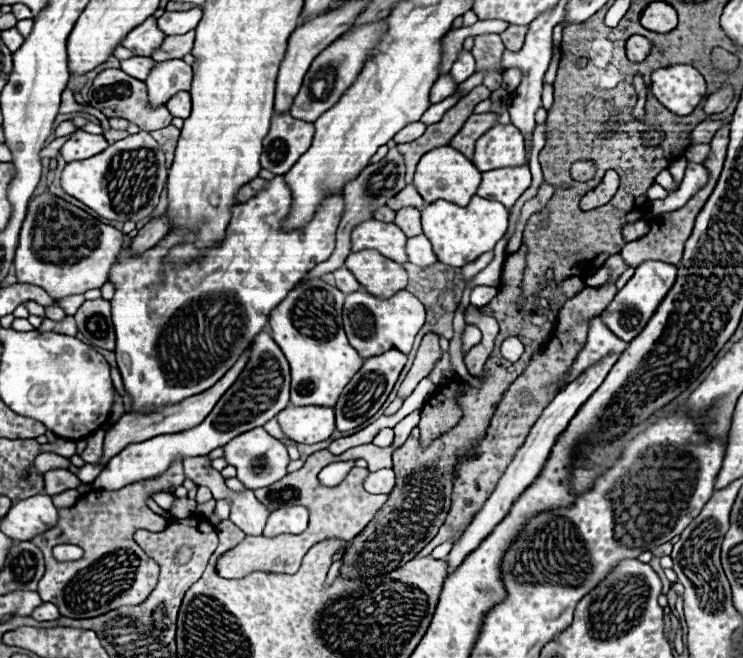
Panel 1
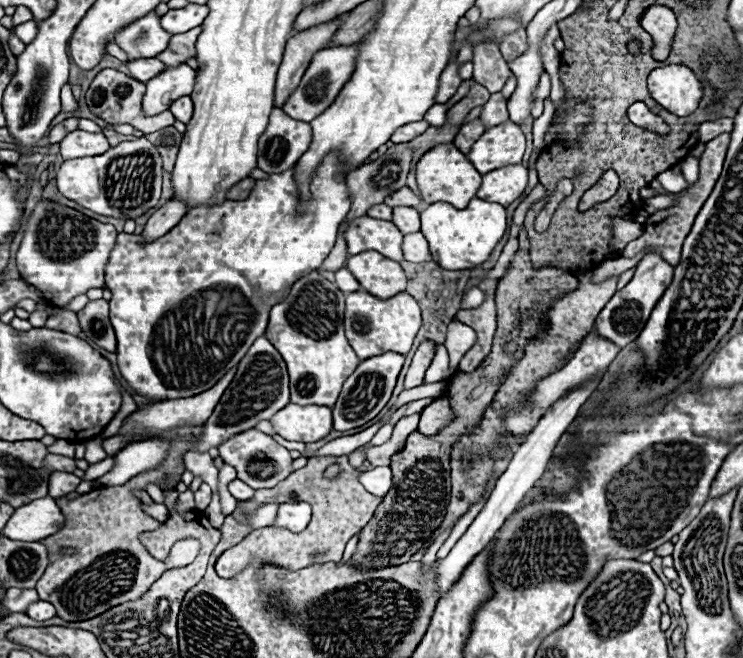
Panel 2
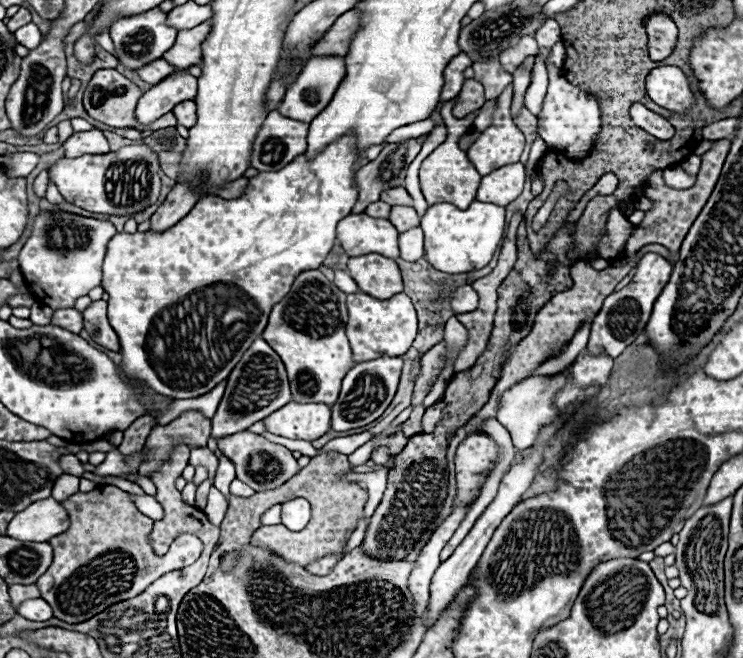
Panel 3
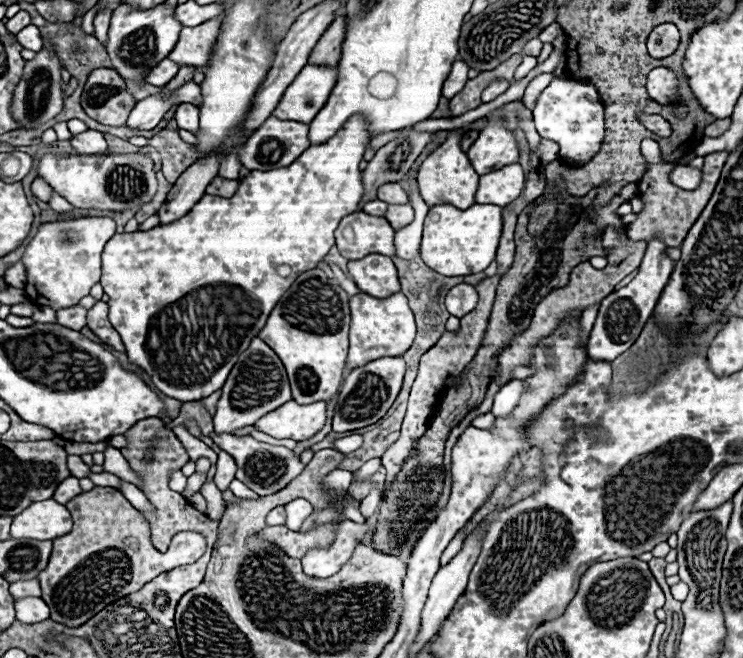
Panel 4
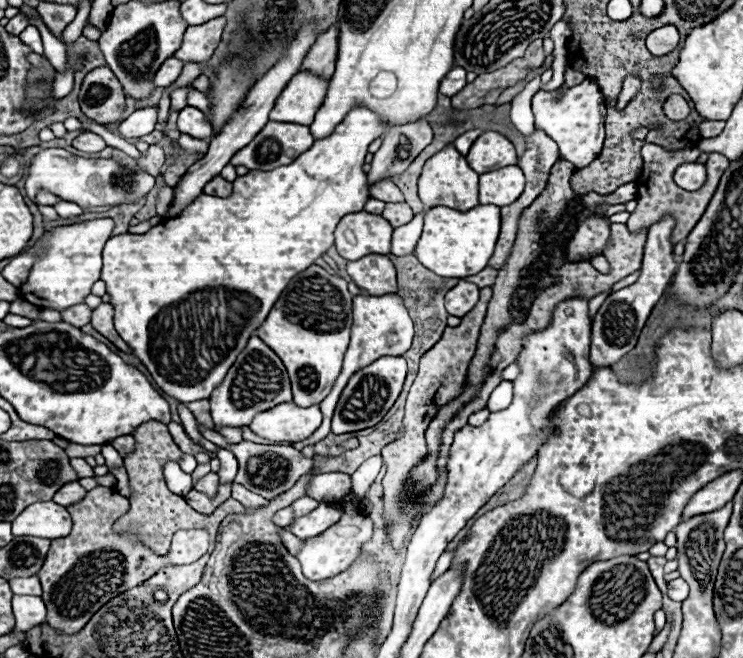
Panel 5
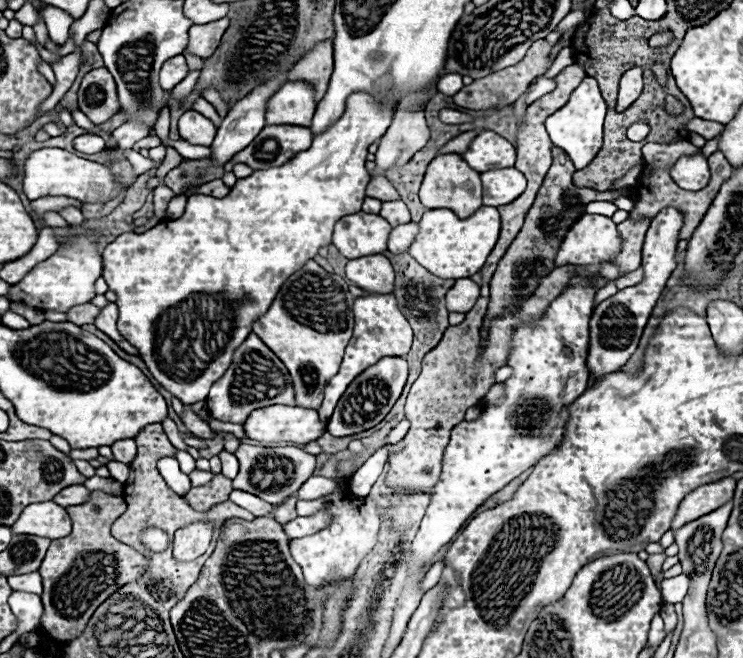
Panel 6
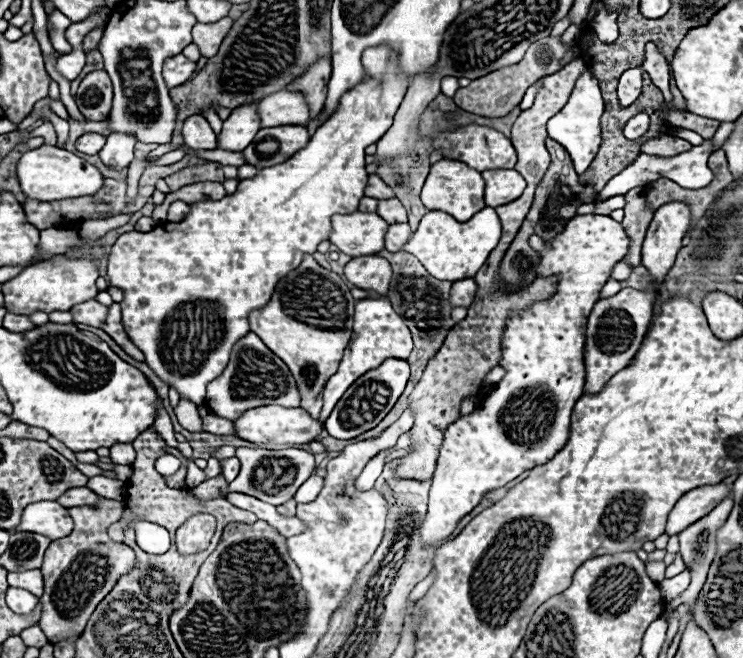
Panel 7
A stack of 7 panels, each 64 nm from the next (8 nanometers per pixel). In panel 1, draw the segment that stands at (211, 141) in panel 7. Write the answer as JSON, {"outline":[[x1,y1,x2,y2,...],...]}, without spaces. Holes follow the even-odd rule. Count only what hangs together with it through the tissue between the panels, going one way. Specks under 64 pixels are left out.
{"outline":[[182,92,182,94,176,94,174,98,168,100,166,108,172,112,172,116,176,118,188,118,190,116,190,110,192,110,192,104,190,104,190,94,188,92]]}

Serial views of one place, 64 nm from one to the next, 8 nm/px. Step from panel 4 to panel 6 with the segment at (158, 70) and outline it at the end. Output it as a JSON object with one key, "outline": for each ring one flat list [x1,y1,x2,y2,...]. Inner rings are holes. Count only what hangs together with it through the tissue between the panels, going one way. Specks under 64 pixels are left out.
{"outline":[[182,54,166,60,162,70,160,70,162,88,164,90,172,90,178,82,182,82,186,78,186,72,188,72,188,66,186,66,186,60,184,60]]}

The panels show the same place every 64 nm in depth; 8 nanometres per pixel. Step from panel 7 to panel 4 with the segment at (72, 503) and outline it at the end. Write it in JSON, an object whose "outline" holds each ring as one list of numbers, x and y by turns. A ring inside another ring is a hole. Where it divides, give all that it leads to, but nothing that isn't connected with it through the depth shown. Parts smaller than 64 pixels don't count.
{"outline":[[70,476,70,478,66,478,66,480,56,488,54,500,66,504,66,502,70,502,70,498,76,498,78,494,82,494,82,488,80,488,80,484,78,484,78,478]]}

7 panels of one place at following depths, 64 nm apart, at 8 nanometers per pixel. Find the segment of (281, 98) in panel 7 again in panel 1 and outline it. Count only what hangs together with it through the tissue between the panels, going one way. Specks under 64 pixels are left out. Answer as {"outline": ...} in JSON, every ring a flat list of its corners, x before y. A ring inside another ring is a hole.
{"outline":[[378,20,374,24,364,24,354,28,354,32,350,32,348,36,342,36,338,40,334,40,326,50,322,50,316,60,312,62,312,66,308,68,302,88,296,94,292,106,290,106,290,116,304,120,304,122,314,122,318,116,322,116,330,106,334,106,338,102,338,98,342,96,342,92,356,80,356,76,360,74,366,58,368,58,368,50,372,50,382,32,386,28,386,20]]}

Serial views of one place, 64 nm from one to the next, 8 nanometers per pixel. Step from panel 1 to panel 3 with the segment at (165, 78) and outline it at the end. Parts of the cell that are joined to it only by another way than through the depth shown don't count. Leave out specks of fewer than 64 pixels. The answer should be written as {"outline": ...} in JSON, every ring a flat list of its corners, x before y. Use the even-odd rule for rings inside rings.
{"outline":[[174,72,170,78,158,84,158,90,148,90,136,106,134,118,138,124,156,122,162,114,168,114,178,102,196,98,196,78,188,72]]}

